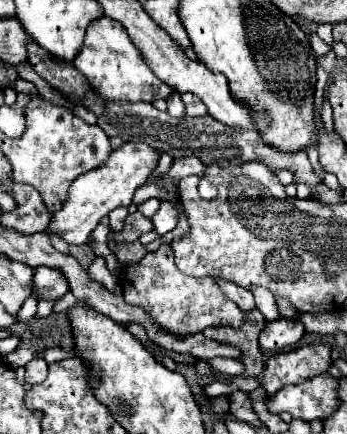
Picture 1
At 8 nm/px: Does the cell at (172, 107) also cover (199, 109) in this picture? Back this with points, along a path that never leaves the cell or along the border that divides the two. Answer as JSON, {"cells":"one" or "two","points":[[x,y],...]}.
{"cells":"two","points":[[180,94],[185,106],[185,116]]}

